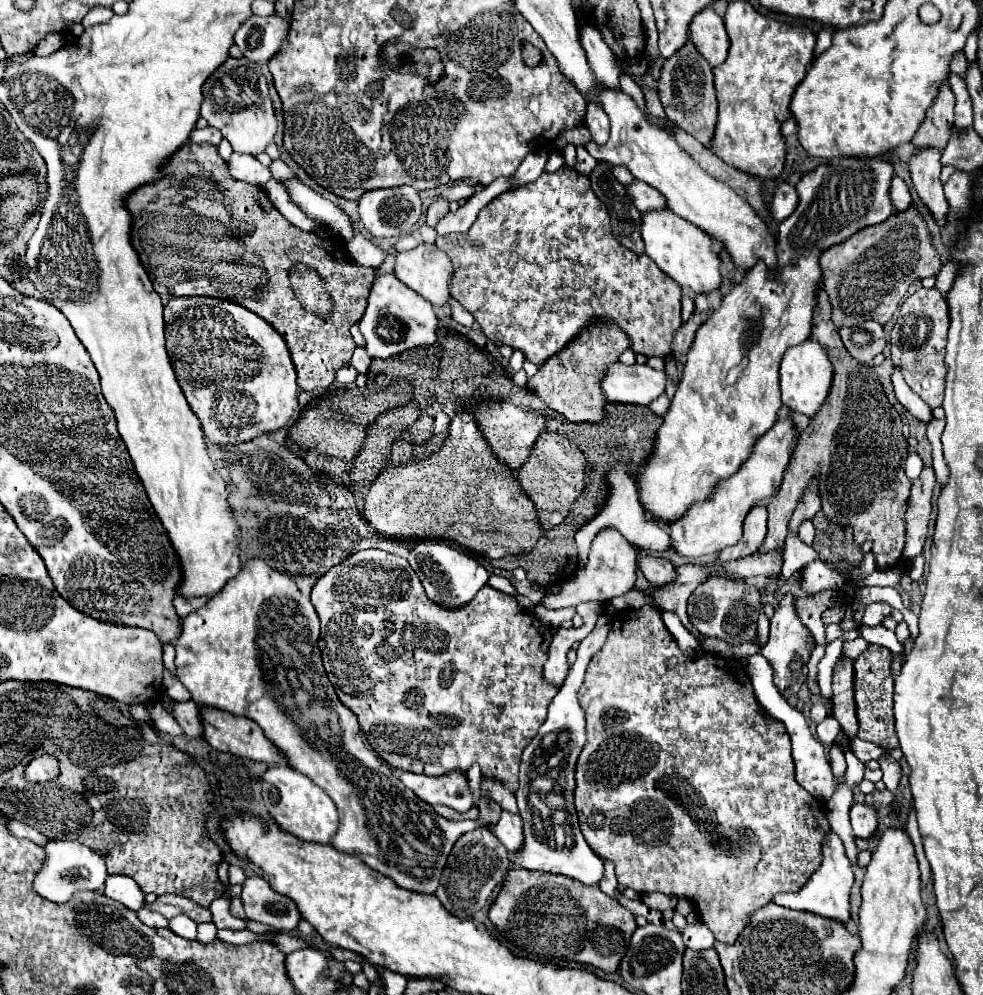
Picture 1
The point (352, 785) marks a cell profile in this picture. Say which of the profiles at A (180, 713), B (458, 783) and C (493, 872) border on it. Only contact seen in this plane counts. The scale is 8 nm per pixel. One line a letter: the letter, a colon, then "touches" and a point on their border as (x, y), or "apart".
A: touches (195, 702)
B: touches (412, 791)
C: touches (449, 854)

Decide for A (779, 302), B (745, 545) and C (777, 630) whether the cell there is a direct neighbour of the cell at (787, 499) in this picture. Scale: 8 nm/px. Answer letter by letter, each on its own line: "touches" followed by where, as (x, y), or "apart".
A: touches (815, 310)
B: touches (767, 527)
C: apart

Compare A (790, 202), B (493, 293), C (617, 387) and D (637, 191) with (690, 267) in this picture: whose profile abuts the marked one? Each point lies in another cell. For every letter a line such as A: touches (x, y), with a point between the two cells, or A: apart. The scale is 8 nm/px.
A: apart
B: touches (662, 271)
C: apart
D: touches (654, 211)

